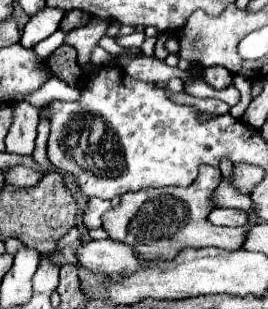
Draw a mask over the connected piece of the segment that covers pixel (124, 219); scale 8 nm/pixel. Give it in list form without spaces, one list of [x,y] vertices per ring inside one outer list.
[[[200,166],[198,178],[186,186],[168,186],[156,190],[140,190],[128,192],[120,196],[118,206],[104,212],[102,228],[106,228],[108,236],[116,242],[128,244],[138,258],[174,258],[184,248],[222,248],[222,250],[238,250],[244,244],[244,234],[250,226],[242,228],[224,228],[208,222],[208,214],[214,210],[212,194],[222,180],[220,168],[216,166]]]

